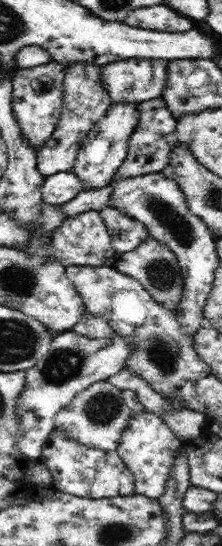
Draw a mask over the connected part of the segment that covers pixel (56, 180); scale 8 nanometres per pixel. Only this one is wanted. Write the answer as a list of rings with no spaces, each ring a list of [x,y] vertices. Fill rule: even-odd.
[[[62,171],[49,176],[42,187],[42,200],[47,204],[65,206],[79,193],[91,189],[91,184],[87,184],[73,172]]]

